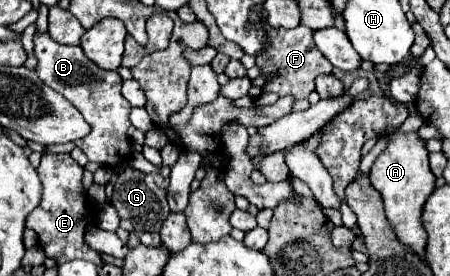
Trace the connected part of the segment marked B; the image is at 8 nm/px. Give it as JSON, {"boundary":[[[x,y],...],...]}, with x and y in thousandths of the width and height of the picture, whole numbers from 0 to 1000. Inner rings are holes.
{"boundary":[[[104,120],[78,127],[78,207],[87,221],[87,286],[167,380],[202,453],[198,489],[189,504],[171,504],[167,525],[198,569],[198,583],[211,583],[224,605],[273,605],[273,591],[291,576],[296,511],[282,489],[291,460],[291,373],[269,344],[269,272],[260,257],[220,250],[202,214],[189,207],[180,170],[131,163]]]}

